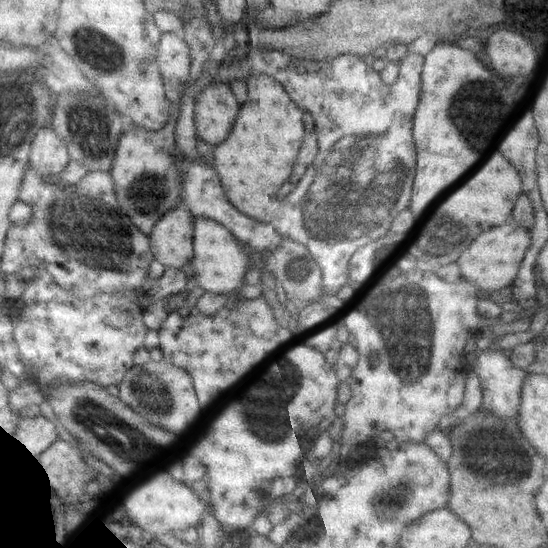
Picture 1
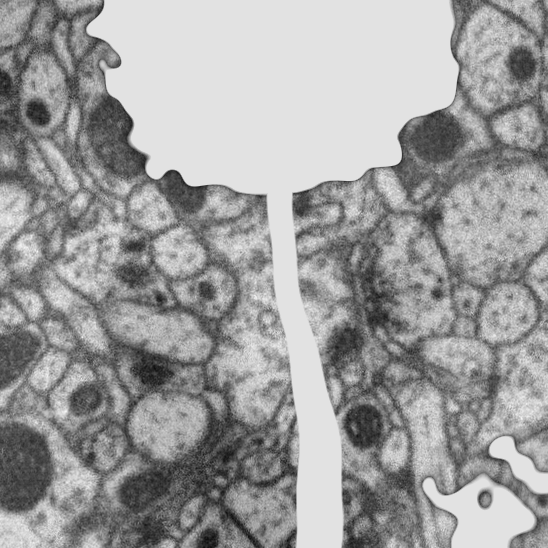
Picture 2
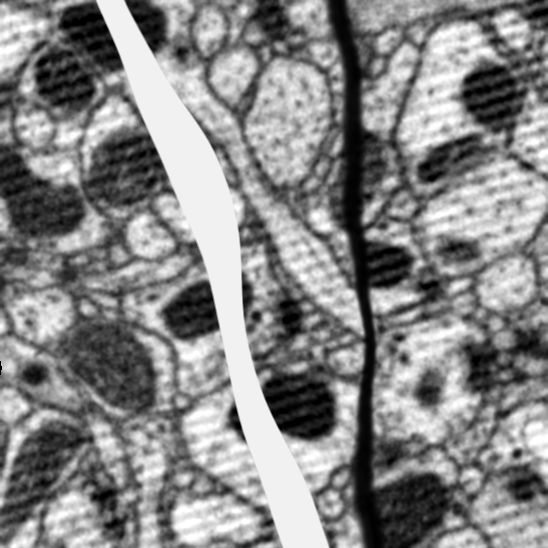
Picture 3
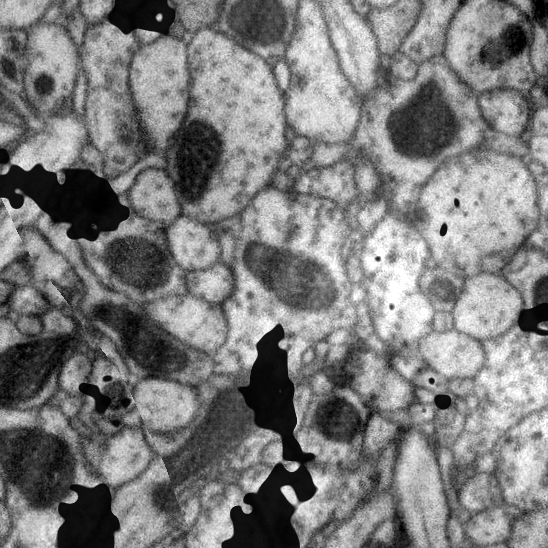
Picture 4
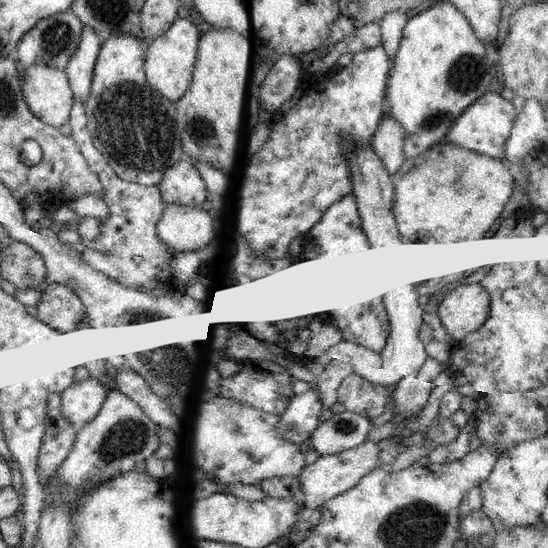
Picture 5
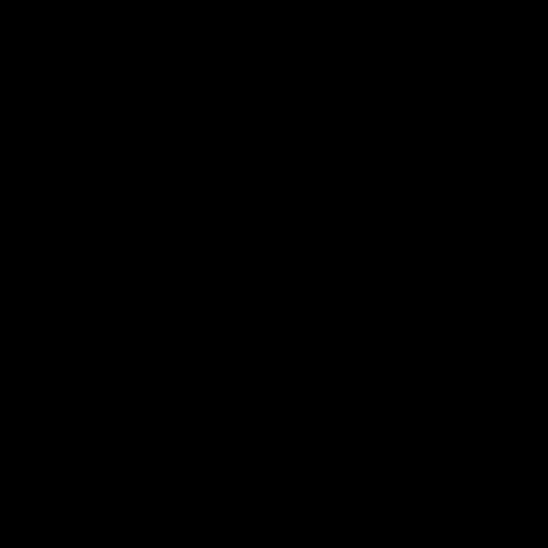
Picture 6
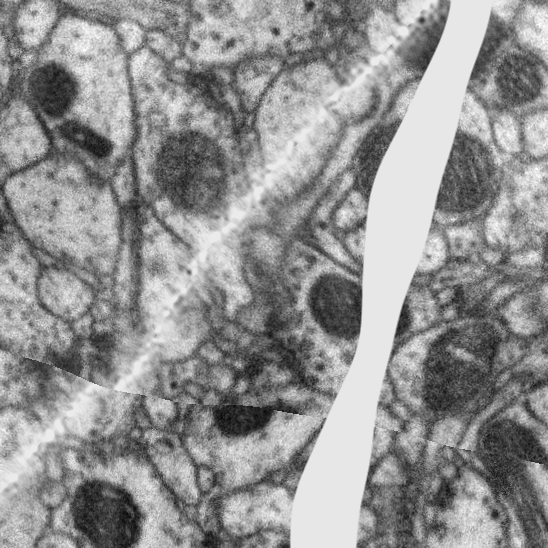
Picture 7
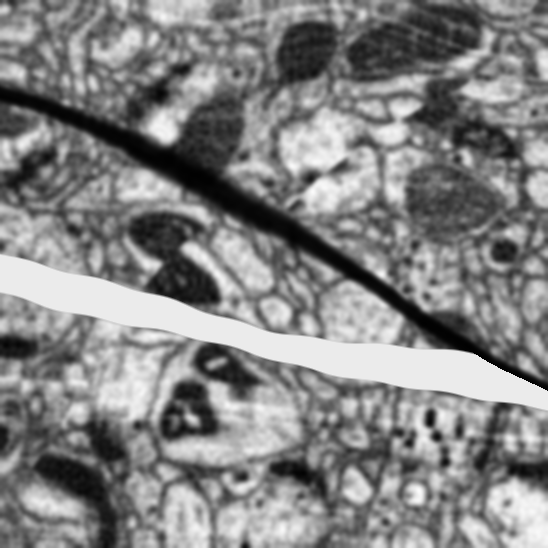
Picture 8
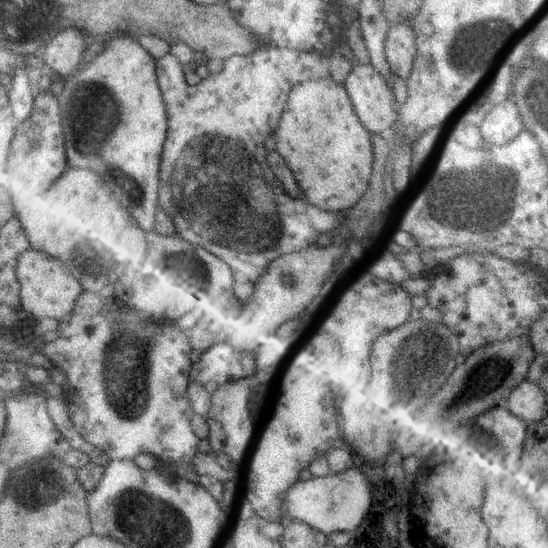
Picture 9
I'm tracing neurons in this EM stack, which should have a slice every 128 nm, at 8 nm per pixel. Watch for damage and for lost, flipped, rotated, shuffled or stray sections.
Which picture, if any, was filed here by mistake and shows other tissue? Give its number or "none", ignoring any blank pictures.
8

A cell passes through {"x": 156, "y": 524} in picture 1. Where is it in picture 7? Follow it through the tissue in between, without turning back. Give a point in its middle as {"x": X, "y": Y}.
{"x": 271, "y": 506}

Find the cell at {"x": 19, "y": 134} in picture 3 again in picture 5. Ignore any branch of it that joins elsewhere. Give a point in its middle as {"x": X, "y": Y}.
{"x": 48, "y": 92}

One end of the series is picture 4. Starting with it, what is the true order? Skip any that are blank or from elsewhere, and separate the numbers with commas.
4, 2, 5, 7, 3, 9, 1

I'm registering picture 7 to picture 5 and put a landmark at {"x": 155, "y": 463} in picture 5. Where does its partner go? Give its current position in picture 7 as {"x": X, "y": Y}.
{"x": 446, "y": 453}

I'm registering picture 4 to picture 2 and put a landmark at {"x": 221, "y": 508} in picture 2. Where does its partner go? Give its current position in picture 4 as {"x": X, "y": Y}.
{"x": 226, "y": 497}

